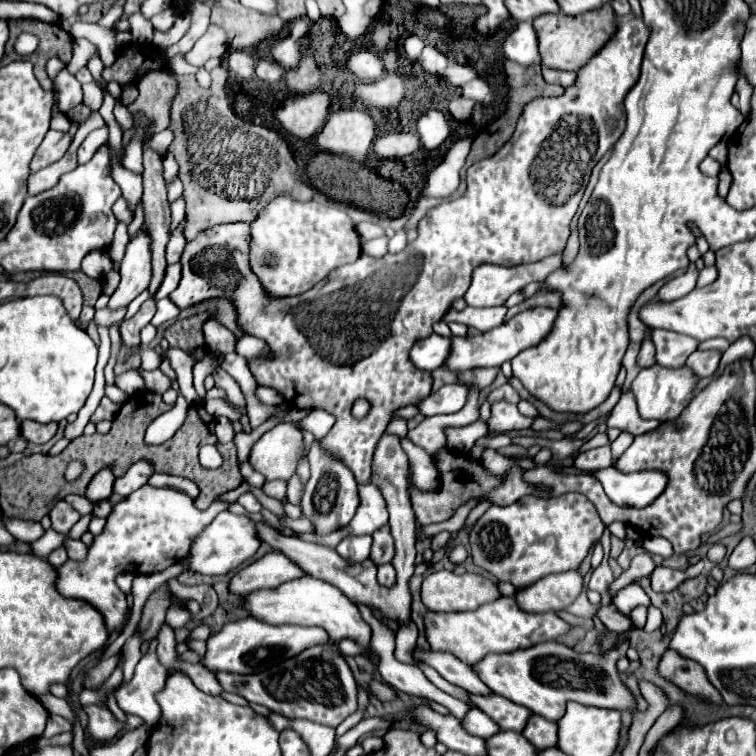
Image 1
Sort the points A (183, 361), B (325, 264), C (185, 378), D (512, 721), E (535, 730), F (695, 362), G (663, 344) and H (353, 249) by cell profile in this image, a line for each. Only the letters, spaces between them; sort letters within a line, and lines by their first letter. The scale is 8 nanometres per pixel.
A C
B H
D
E
F
G

